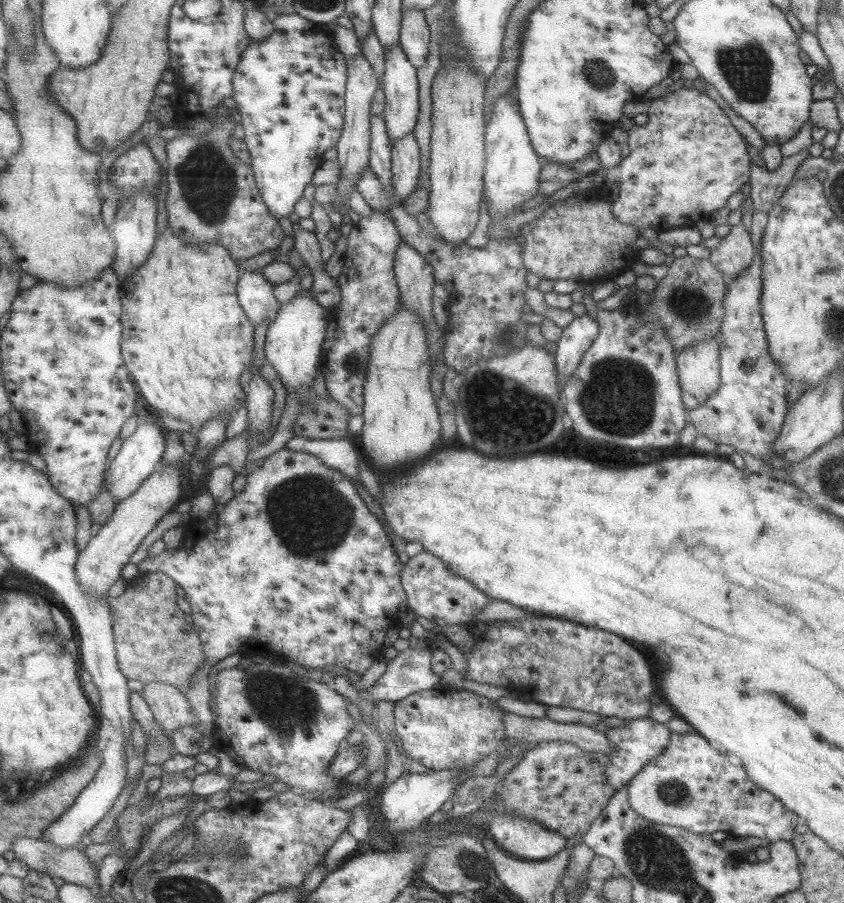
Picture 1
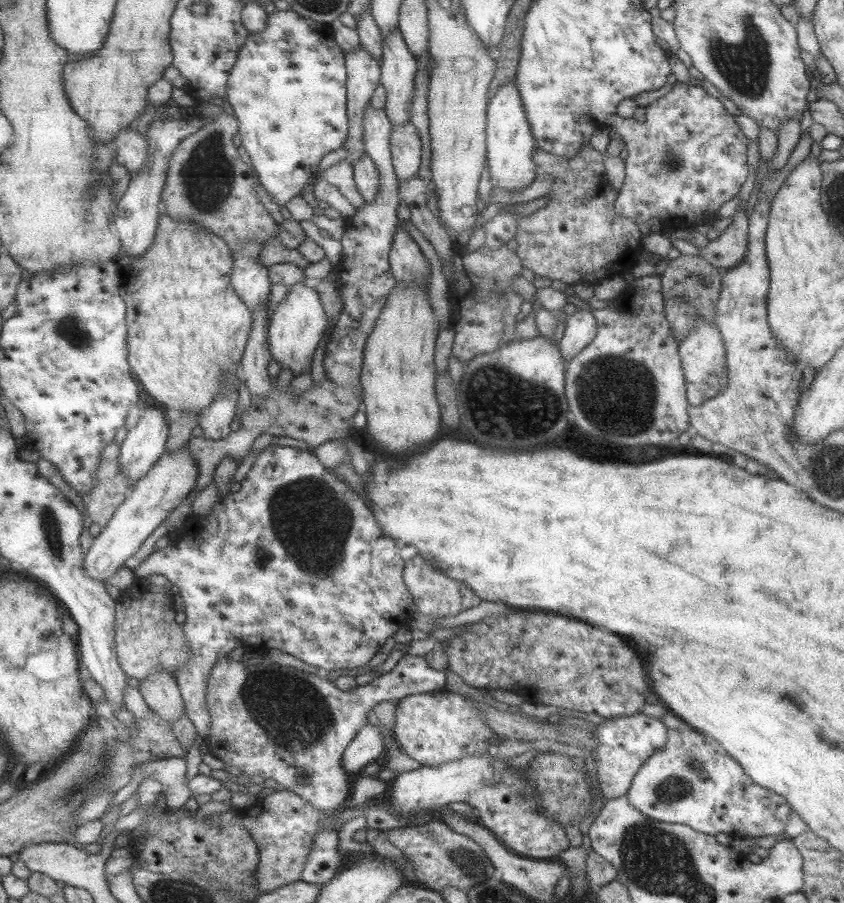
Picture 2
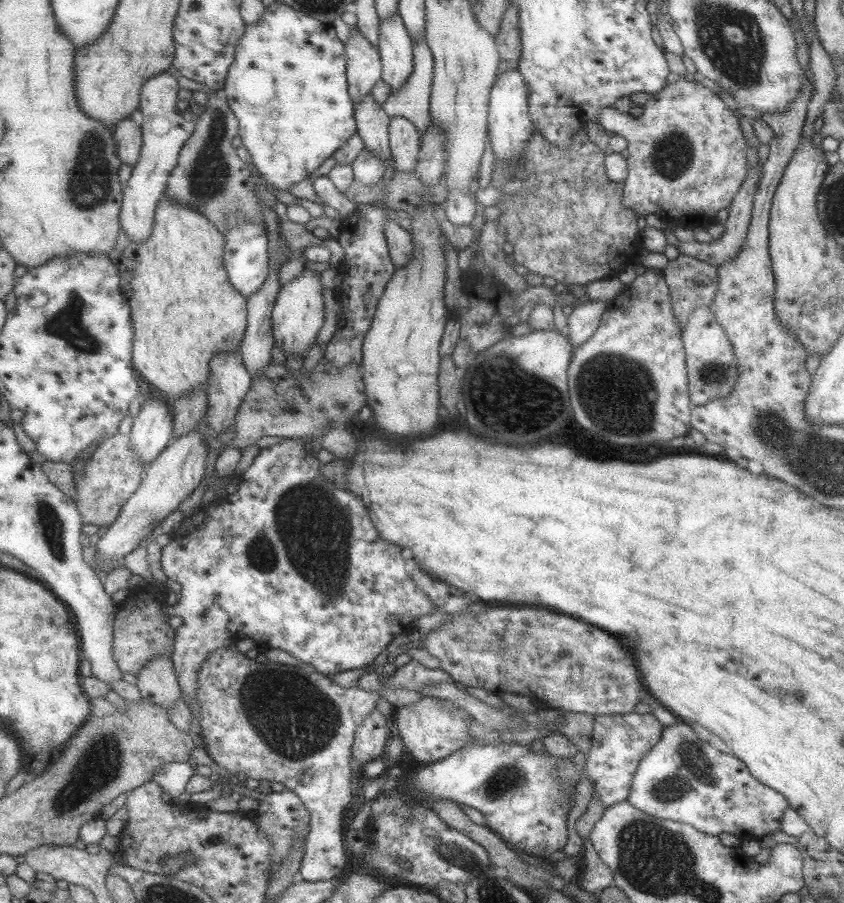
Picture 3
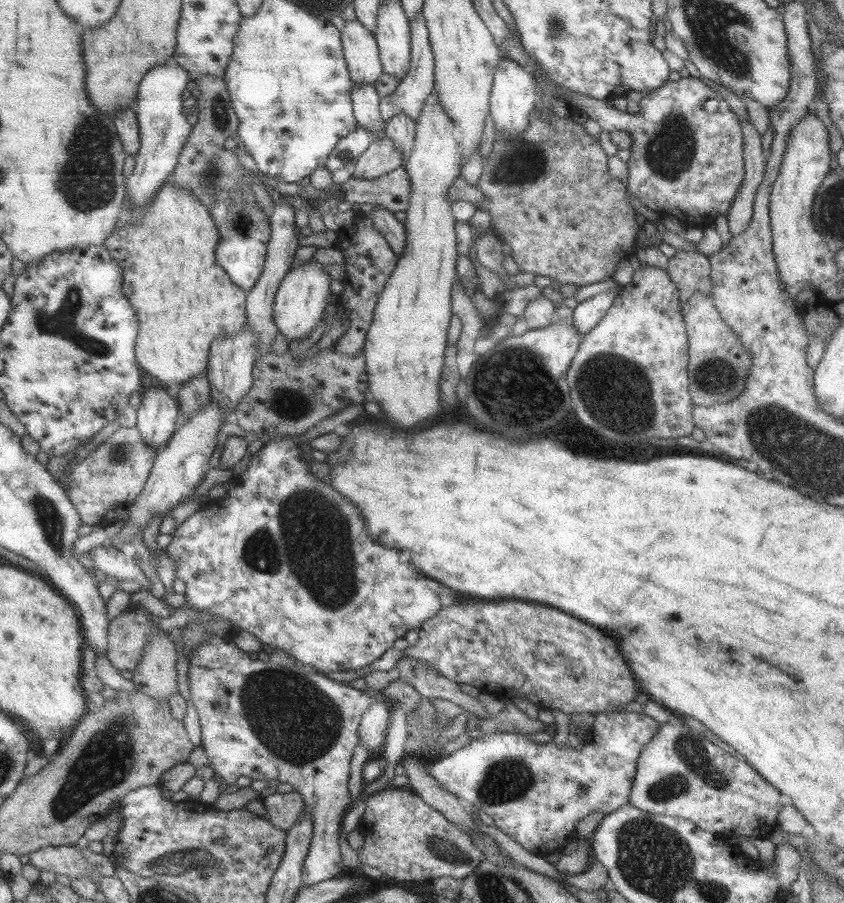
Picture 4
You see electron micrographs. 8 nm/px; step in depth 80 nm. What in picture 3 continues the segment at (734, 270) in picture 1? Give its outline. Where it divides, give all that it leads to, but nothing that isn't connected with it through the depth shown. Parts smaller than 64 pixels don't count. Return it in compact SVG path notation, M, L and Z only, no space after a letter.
M747 147L746 151L747 160L751 161L749 164L748 175L745 177L745 180L741 183L739 190L735 193L735 196L732 198L730 202L729 213L726 221L724 222L724 229L721 233L721 236L716 240L709 243L701 243L698 241L694 242L684 242L679 241L679 253L683 253L684 255L689 255L699 260L707 262L711 266L717 266L722 262L727 262L728 260L732 260L732 258L739 252L740 246L743 246L744 239L746 238L746 232L750 221L750 212L752 209L752 200L753 193L756 191L755 182L758 181L759 174L761 174L761 167L758 169L750 170L753 165L757 162L757 155L755 149L750 149Z

